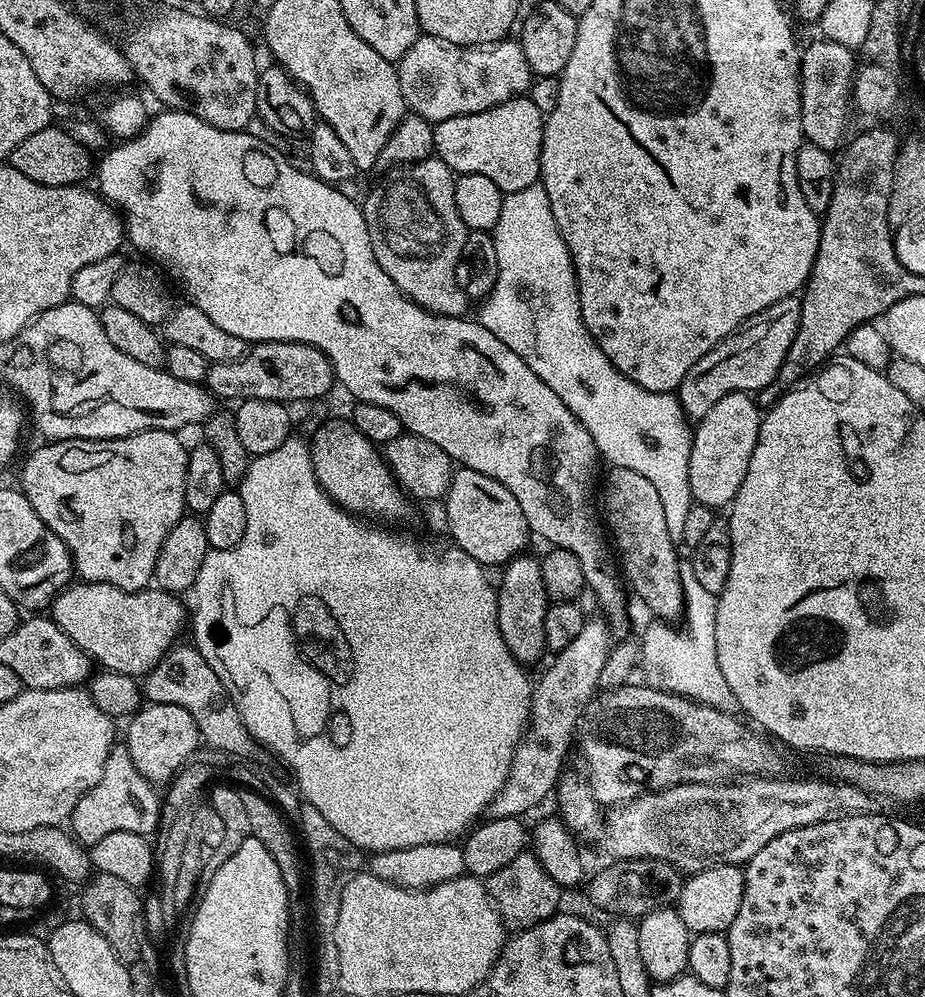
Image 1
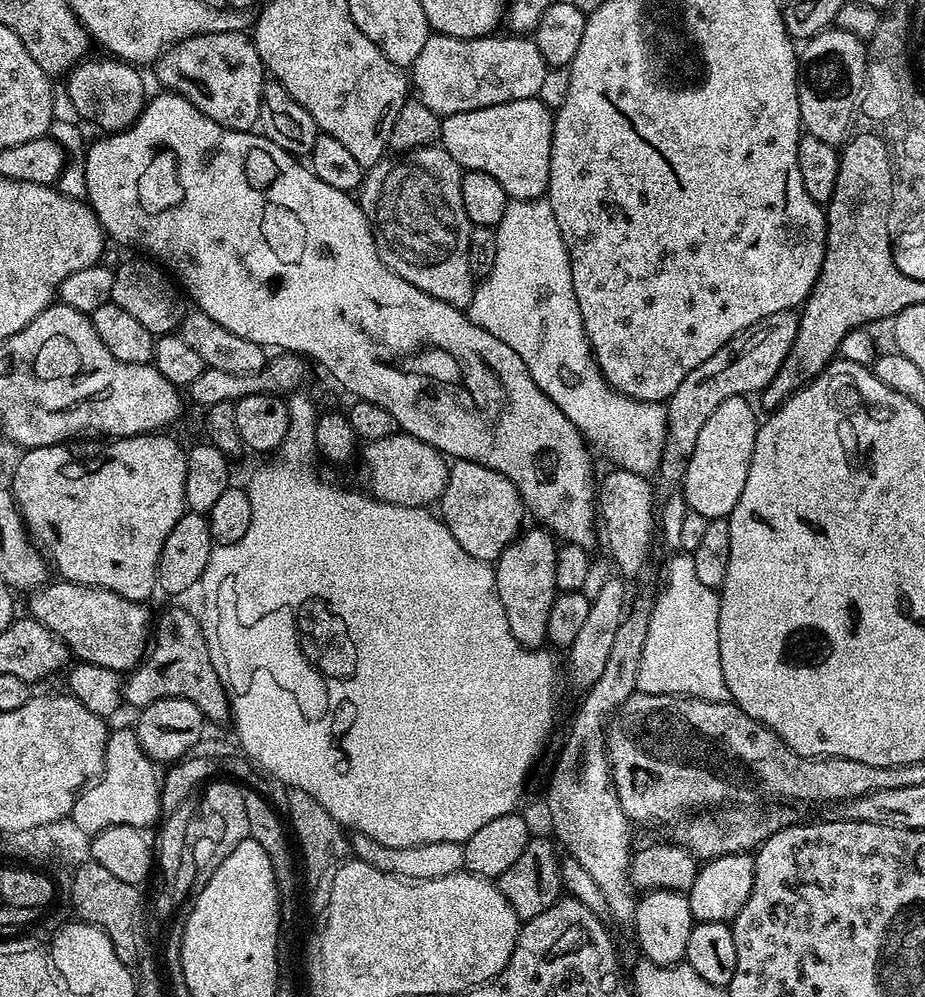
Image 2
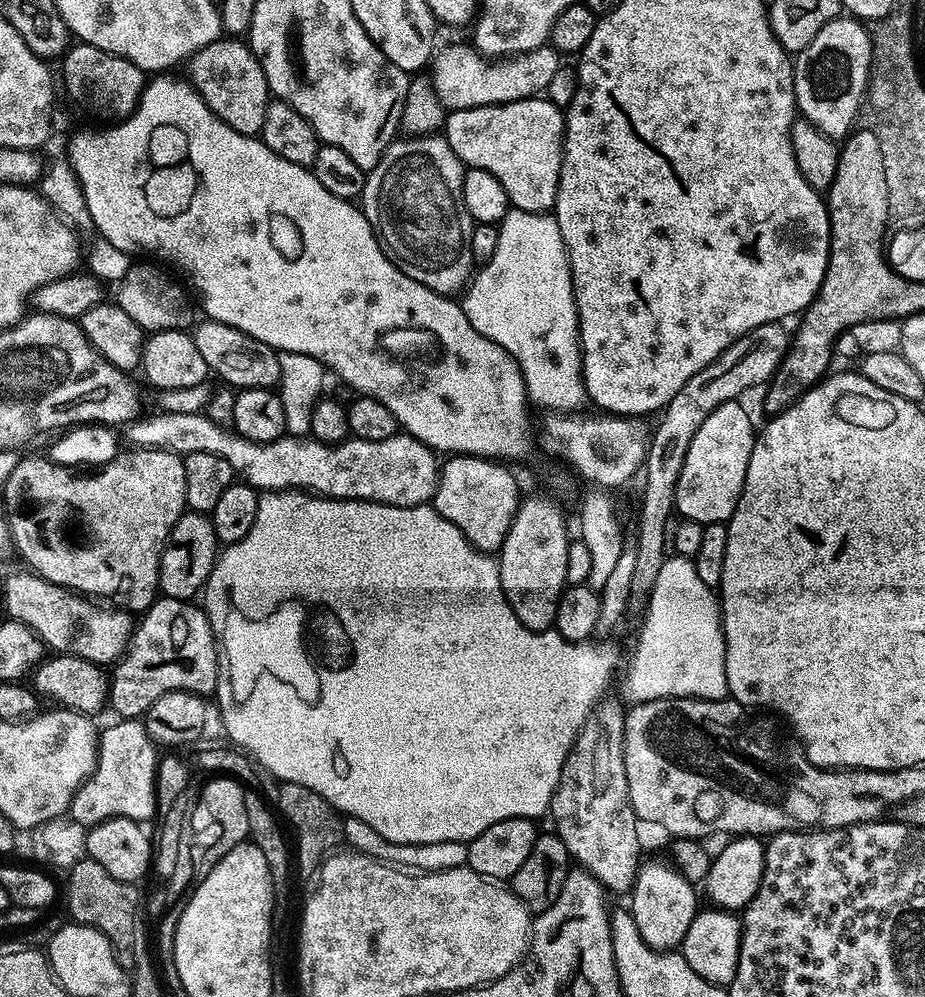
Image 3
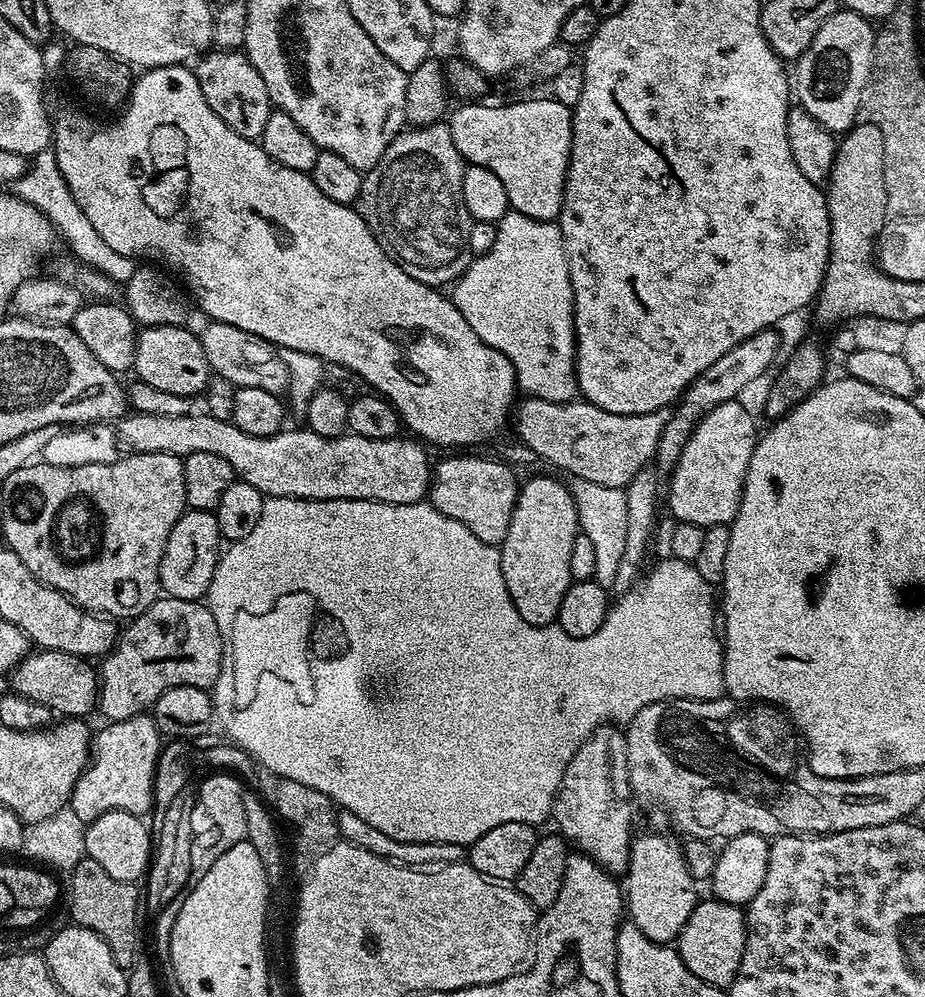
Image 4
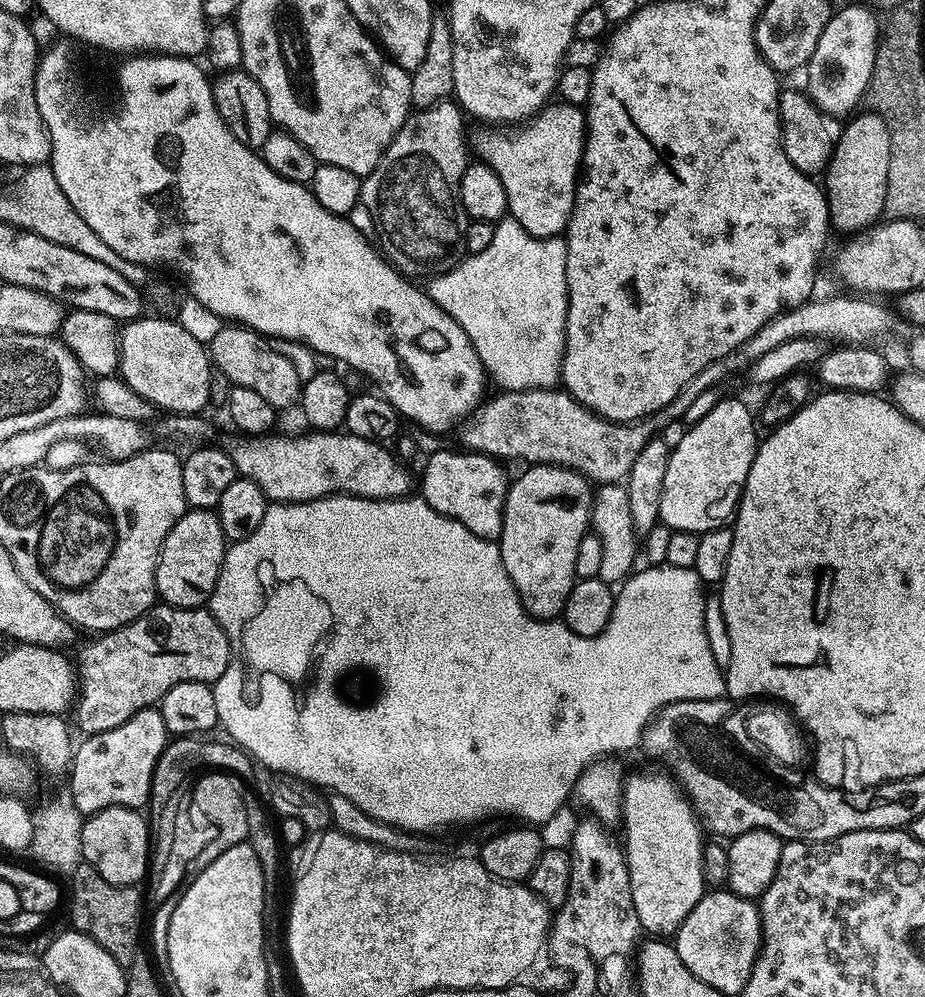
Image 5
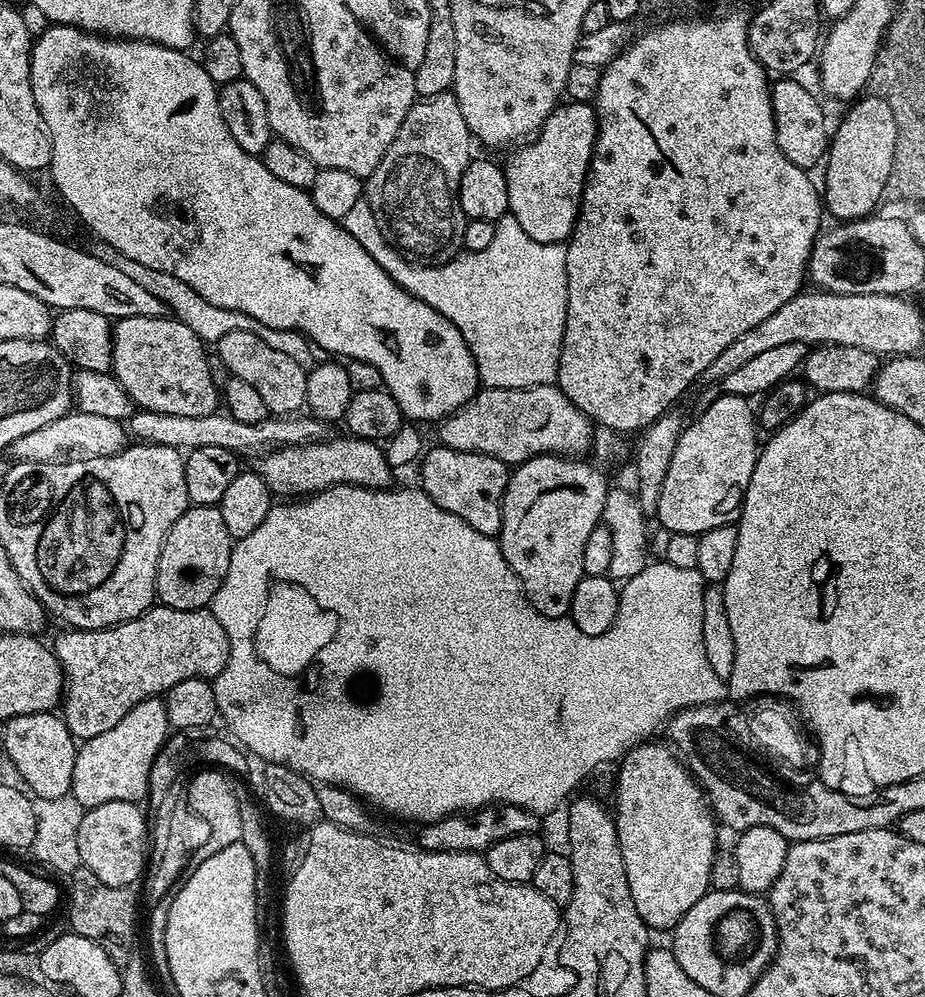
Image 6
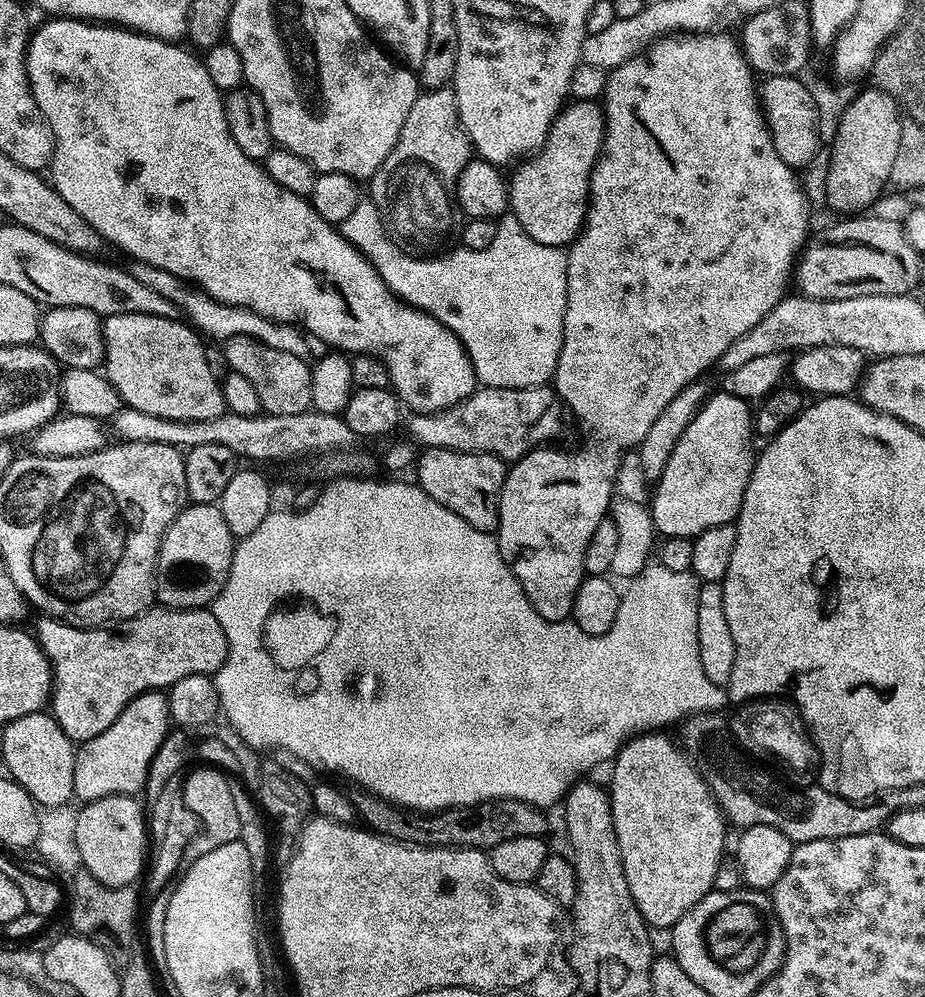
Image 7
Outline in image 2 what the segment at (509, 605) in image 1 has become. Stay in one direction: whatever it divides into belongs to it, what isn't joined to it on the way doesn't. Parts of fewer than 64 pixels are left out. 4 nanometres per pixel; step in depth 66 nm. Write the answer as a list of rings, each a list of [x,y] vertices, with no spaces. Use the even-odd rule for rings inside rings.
[[[532,526],[521,531],[516,541],[502,555],[494,561],[498,598],[502,598],[502,610],[506,610],[506,622],[510,622],[510,634],[523,648],[540,648],[548,639],[546,634],[546,621],[550,619],[550,606],[554,606],[558,595],[556,586],[556,549],[558,541],[547,528]]]

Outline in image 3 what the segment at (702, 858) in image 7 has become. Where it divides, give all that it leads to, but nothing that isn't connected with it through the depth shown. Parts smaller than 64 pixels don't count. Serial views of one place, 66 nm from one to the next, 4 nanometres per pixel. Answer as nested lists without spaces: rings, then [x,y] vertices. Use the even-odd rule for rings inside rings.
[[[647,864],[636,873],[636,882],[630,893],[630,911],[634,918],[634,926],[638,926],[638,934],[646,942],[646,946],[656,952],[670,952],[683,945],[686,930],[690,930],[690,922],[694,922],[698,911],[697,889],[673,867]]]

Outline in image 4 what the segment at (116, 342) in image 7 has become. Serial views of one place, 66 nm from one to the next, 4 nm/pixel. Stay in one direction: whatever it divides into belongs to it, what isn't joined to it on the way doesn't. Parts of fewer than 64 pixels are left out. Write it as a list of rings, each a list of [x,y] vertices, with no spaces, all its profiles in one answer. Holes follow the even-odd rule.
[[[154,325],[145,327],[136,337],[136,357],[132,363],[139,383],[149,384],[169,394],[199,397],[207,389],[210,369],[200,337],[185,326]]]

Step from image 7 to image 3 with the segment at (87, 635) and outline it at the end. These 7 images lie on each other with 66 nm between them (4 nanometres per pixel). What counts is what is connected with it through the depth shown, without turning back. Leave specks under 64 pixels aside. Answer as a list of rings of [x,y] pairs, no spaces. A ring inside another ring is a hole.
[[[161,595],[139,617],[128,651],[110,676],[110,708],[120,718],[140,718],[167,692],[193,692],[211,697],[220,679],[218,641],[203,607]]]

